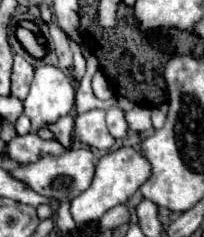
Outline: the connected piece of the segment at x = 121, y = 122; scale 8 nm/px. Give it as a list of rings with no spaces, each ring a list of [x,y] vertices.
[[[110,107],[106,109],[106,123],[108,123],[108,129],[110,133],[116,137],[116,139],[124,139],[128,135],[128,123],[124,119],[124,111],[120,107]]]

